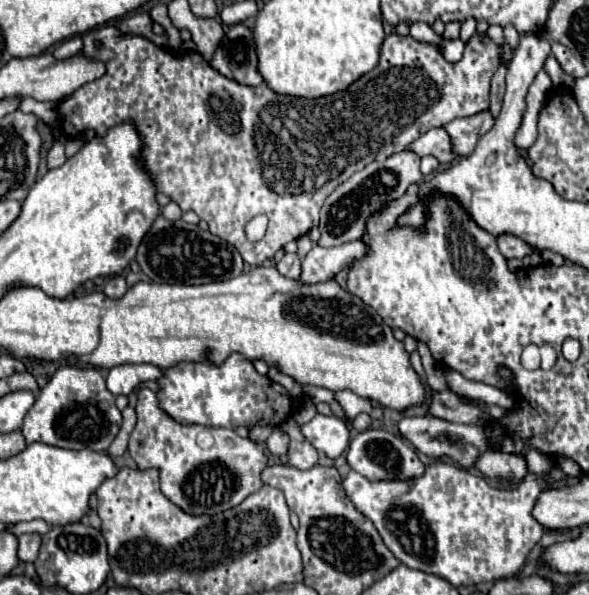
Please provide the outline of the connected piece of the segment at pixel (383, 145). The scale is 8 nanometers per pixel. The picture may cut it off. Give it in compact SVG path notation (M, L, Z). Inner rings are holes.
M114 25L96 27L84 33L82 39L82 53L104 61L108 71L98 81L82 85L82 89L60 101L58 109L62 113L64 133L78 137L84 129L94 129L96 135L104 135L116 121L132 119L146 145L142 149L142 163L154 177L158 189L176 201L182 211L194 211L204 219L210 225L210 233L234 245L250 265L272 261L280 247L318 227L326 197L342 181L374 161L380 149L384 149L384 159L388 159L418 139L418 131L426 133L456 117L488 111L490 81L500 67L500 45L488 35L474 33L466 43L462 59L450 63L438 45L392 31L384 39L378 67L340 93L302 99L274 93L266 83L258 87L240 85L212 69L196 51L172 53L152 45L144 37L122 37ZM260 213L270 221L268 231L262 241L250 243L244 235L244 225Z

